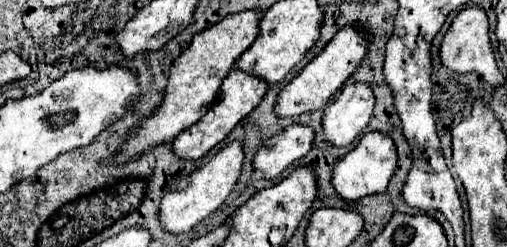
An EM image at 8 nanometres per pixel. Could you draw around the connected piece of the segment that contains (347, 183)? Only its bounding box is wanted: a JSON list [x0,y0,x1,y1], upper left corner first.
[332,132,396,200]

